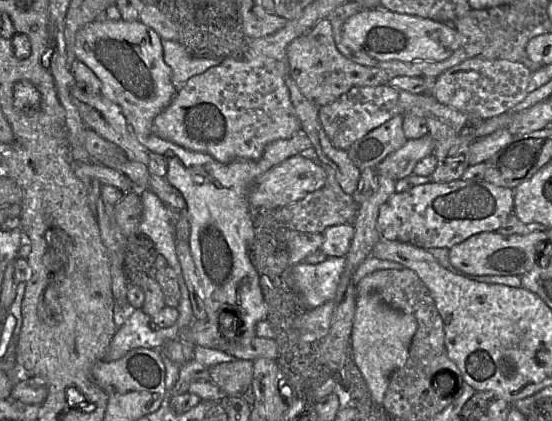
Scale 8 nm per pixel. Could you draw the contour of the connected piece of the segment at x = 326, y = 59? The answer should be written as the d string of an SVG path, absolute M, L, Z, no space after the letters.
M328 18L319 21L307 33L297 37L287 46L289 77L293 79L303 96L317 107L328 105L347 93L353 87L388 85L390 75L377 67L367 67L355 63L342 55L335 45L332 25Z

